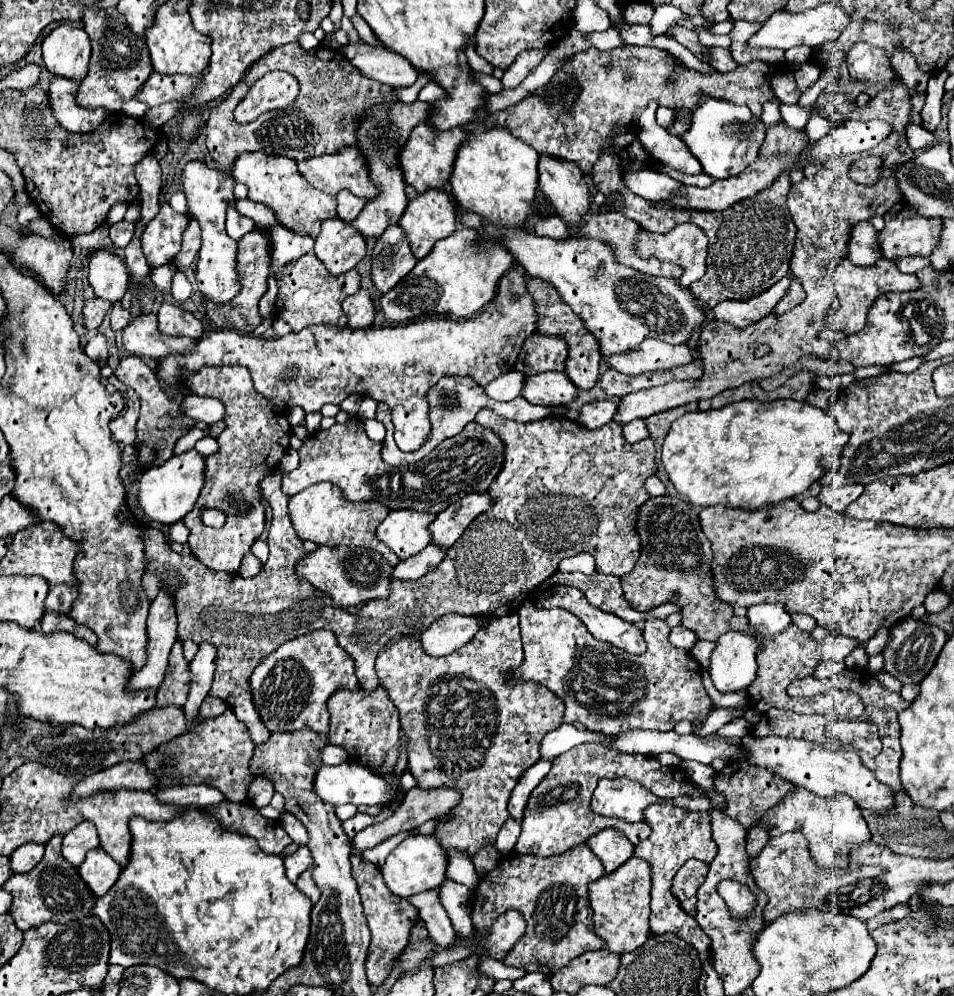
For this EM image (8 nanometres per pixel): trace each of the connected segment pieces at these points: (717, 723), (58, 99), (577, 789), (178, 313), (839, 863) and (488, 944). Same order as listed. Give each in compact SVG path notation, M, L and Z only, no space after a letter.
M742 707L742 709L716 709L716 711L706 719L706 723L702 725L702 729L696 731L696 735L698 735L698 737L712 735L712 733L716 733L722 725L730 723L730 721L736 719L736 717L742 717L742 713L744 713L744 707Z
M54 77L50 83L48 99L50 99L50 109L56 121L60 121L60 127L70 129L72 133L88 133L94 131L104 119L106 111L96 109L80 109L74 103L74 93L78 89L78 81L74 79L64 79L64 77Z
M594 743L578 745L576 749L570 749L568 753L556 757L552 761L550 773L540 781L540 785L532 791L528 805L524 809L524 821L522 821L522 833L518 837L518 843L514 847L516 853L530 853L530 855L558 855L564 853L570 847L576 847L580 843L586 843L592 835L596 835L602 829L616 827L622 829L622 833L628 837L632 845L638 845L642 839L650 835L650 827L646 823L626 823L622 819L608 819L598 817L590 811L590 797L602 777L626 777L642 787L646 787L650 793L654 793L660 799L674 799L674 797L708 797L698 783L694 783L682 769L678 767L662 767L654 757L644 755L628 755L618 753L614 749L602 749Z
M164 303L158 311L158 327L164 335L174 337L190 337L200 339L202 337L202 323L188 311L182 311L178 305Z
M796 787L796 793L790 793L784 801L780 801L776 807L768 809L760 823L760 829L764 829L770 837L778 837L784 831L800 831L804 833L808 841L810 857L822 867L822 869L834 869L834 867L848 867L848 853L864 843L870 841L870 831L866 827L866 821L860 813L860 807L846 795L840 797L818 797L808 789Z
M510 909L498 917L498 921L490 929L488 939L480 939L480 943L494 959L502 961L508 949L512 949L512 945L518 941L518 937L524 935L524 929L526 929L526 923L520 911Z

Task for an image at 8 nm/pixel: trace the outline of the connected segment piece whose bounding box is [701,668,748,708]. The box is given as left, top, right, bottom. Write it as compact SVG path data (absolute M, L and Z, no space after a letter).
M708 668L702 669L702 683L708 694L708 696L712 699L712 704L719 707L741 707L748 704L748 693L746 691L742 692L731 692L723 694L719 692L713 685L709 673Z

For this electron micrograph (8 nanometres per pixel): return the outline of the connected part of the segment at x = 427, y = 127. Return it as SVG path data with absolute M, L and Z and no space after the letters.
M420 123L412 131L408 143L404 145L404 149L400 153L400 165L404 169L406 183L412 185L418 193L426 191L428 187L432 187L432 189L444 187L450 179L456 153L460 149L460 145L466 141L466 137L468 137L468 133L460 127L454 127L448 131L436 131L436 127L432 127L430 123Z

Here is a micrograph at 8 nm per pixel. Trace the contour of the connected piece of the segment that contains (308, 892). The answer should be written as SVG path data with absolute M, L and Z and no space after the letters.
M310 865L300 877L298 877L298 881L296 881L296 887L316 905L316 901L320 899L320 891L318 891L318 887L314 885L314 881L312 881L312 869L314 869L314 865Z

